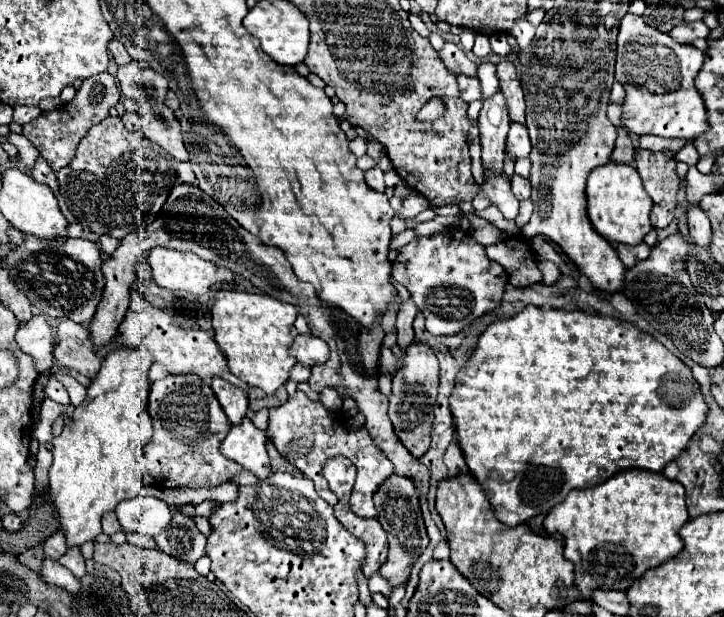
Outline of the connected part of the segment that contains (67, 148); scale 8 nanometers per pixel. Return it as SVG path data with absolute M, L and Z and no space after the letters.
M109 72L85 78L81 88L77 90L77 96L73 98L73 102L63 104L53 112L43 112L39 118L25 124L23 136L35 144L35 148L41 152L41 156L57 172L71 162L71 158L75 156L75 148L77 148L79 140L87 134L87 130L93 124L99 124L109 114L109 108L115 106L117 102L119 102L119 88L117 88L115 78Z

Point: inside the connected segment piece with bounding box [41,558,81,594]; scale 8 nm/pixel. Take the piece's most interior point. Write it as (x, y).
(53, 573)

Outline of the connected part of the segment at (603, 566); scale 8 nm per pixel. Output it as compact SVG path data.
M631 468L615 474L591 490L573 490L561 504L551 508L543 526L549 534L561 534L565 538L565 558L575 564L575 588L583 600L591 600L595 590L625 592L647 570L681 554L685 546L679 530L687 520L689 514L685 506L685 488L681 488L677 480L669 480L661 472Z

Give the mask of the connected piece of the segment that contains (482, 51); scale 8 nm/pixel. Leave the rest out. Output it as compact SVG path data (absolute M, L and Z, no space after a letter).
M477 34L477 38L475 38L475 46L473 46L473 52L475 52L477 56L485 56L485 54L491 52L489 38L487 38L485 34Z

